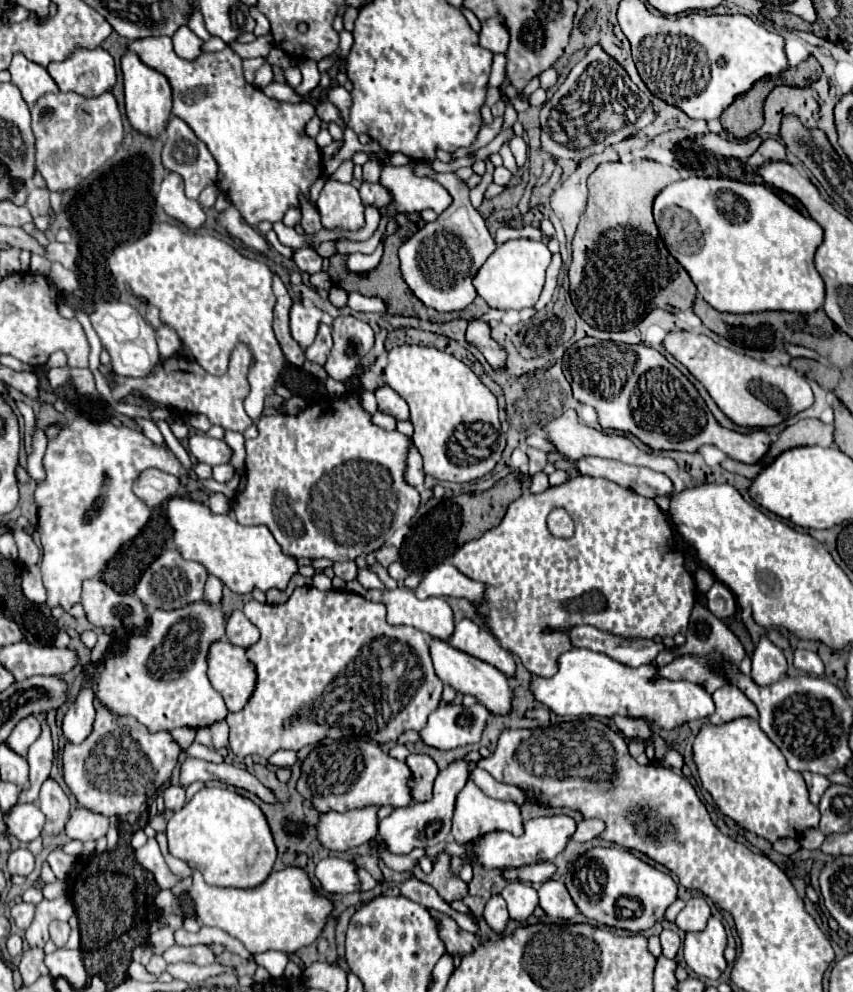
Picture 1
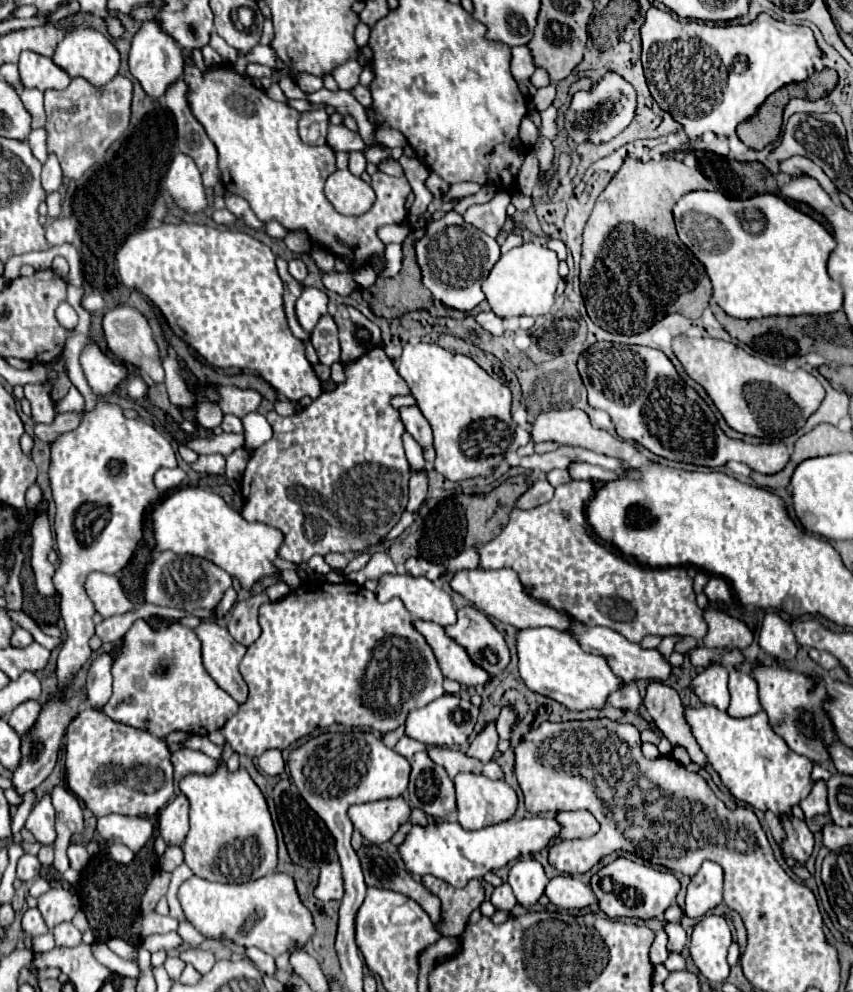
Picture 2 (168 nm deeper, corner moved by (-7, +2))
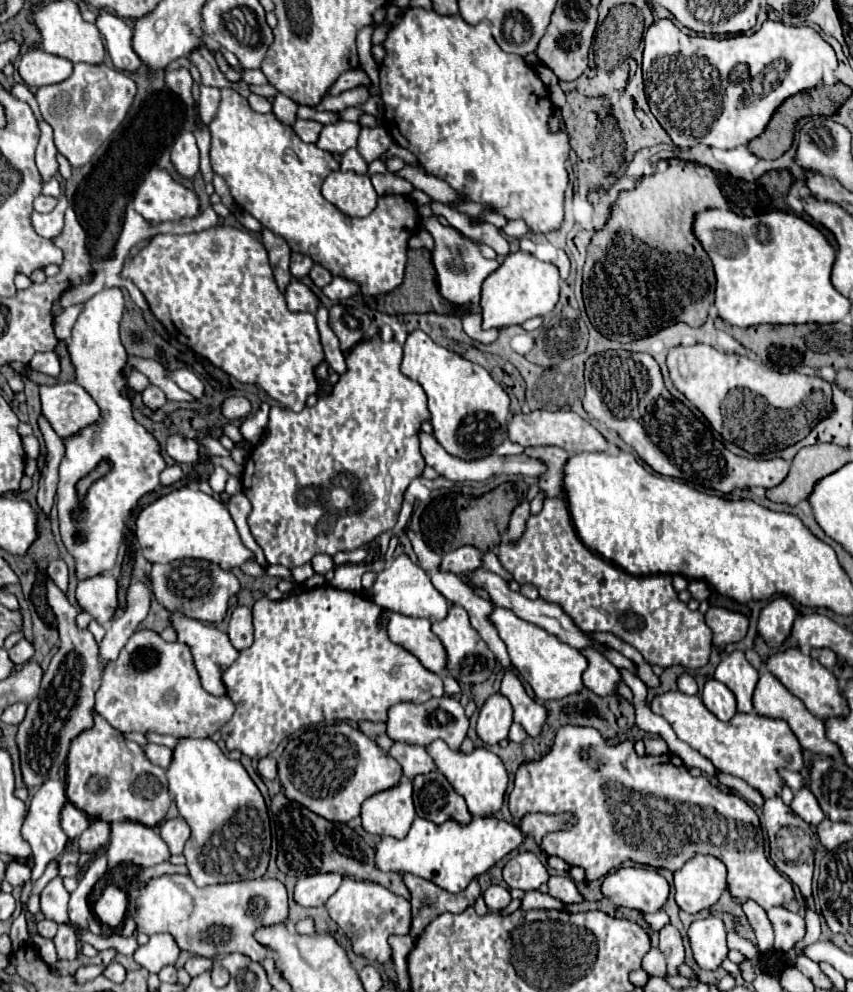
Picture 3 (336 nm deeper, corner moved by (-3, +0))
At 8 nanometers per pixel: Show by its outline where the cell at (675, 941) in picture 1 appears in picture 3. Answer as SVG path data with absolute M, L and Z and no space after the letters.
M668 924L660 930L660 950L668 960L668 974L676 976L680 966L684 964L684 946L682 946L682 936L676 926Z

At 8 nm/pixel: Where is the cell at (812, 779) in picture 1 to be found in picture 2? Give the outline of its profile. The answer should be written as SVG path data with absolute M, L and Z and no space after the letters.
M816 782L812 792L800 802L800 808L804 812L806 820L812 820L814 816L828 816L828 802L826 802L826 784Z

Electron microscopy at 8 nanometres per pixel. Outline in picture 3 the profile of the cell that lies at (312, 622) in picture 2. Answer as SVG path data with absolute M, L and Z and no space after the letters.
M316 586L312 590L304 590L300 594L290 594L284 600L272 602L268 598L262 598L254 604L254 644L246 650L240 652L238 660L224 672L222 680L226 684L228 696L232 698L236 712L232 716L232 720L228 724L222 726L220 734L222 740L226 742L228 750L240 750L242 754L260 760L268 754L272 754L276 750L276 746L288 738L290 734L294 734L296 730L300 730L302 726L308 724L316 724L316 722L324 722L324 720L370 720L370 722L386 722L386 714L390 710L390 706L398 704L398 702L428 702L430 698L440 698L444 696L444 688L442 688L442 676L426 670L422 666L422 662L418 662L418 658L414 658L414 654L410 654L408 650L404 650L402 646L398 646L396 642L390 642L388 634L386 634L386 614L388 610L370 602L370 598L360 596L356 592L346 592L346 590L338 590L332 586Z

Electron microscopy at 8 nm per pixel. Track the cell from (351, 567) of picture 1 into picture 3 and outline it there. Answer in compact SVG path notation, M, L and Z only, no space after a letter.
M326 554L314 556L310 564L312 564L312 568L314 568L318 574L324 574L324 572L328 572L328 570L334 570L334 560L332 560L332 556L326 556Z

